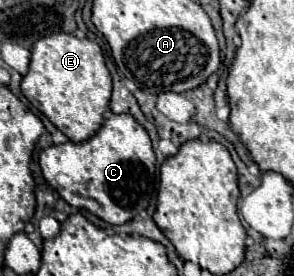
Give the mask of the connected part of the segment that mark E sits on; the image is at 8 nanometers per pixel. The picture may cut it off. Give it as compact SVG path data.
M64 31L38 39L32 47L30 69L22 79L22 93L70 141L90 139L104 121L112 93L112 77L100 45Z

